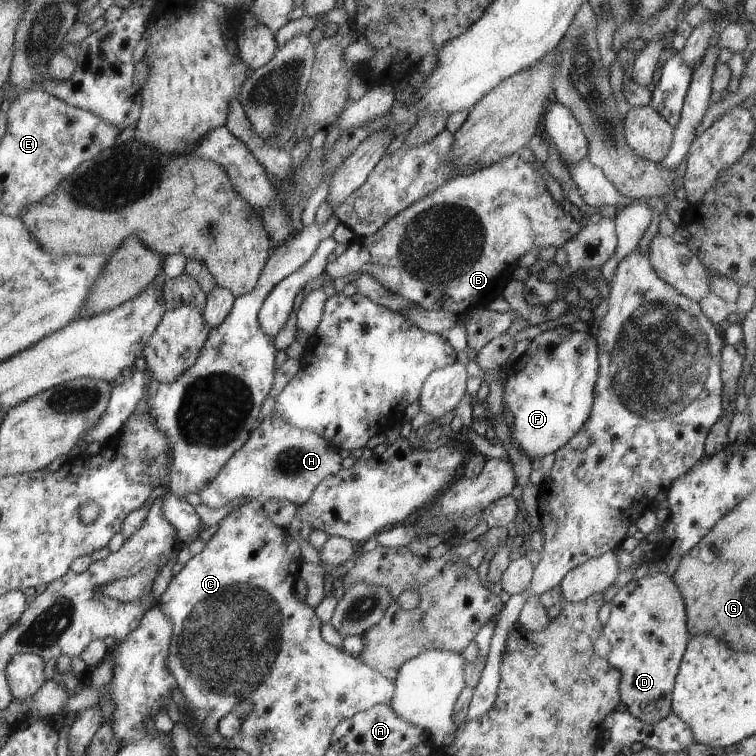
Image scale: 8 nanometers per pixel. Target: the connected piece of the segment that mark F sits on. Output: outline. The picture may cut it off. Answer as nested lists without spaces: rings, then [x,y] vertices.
[[[570,326],[556,327],[547,330],[530,341],[528,350],[517,358],[506,370],[506,384],[504,384],[503,406],[514,416],[514,426],[510,429],[512,444],[526,456],[544,458],[563,448],[588,421],[592,406],[595,404],[595,386],[599,380],[599,346],[596,338],[590,333],[572,332]]]

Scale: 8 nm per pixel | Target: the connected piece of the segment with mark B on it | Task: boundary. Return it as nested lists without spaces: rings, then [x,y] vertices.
[[[516,153],[498,164],[476,170],[474,174],[451,178],[434,193],[388,221],[378,233],[354,239],[342,255],[330,259],[325,272],[332,280],[348,274],[366,273],[376,278],[386,290],[408,298],[412,304],[429,311],[450,311],[459,316],[474,309],[486,309],[494,298],[502,296],[502,290],[513,279],[512,272],[522,254],[548,246],[560,248],[580,230],[580,222],[577,223],[550,196],[546,176]]]

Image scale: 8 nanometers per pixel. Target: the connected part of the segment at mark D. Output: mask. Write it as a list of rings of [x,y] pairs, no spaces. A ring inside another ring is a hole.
[[[663,572],[625,585],[609,602],[611,613],[603,630],[611,646],[608,662],[622,671],[620,690],[627,711],[640,722],[658,724],[671,713],[670,697],[691,642],[686,600],[675,579]]]

